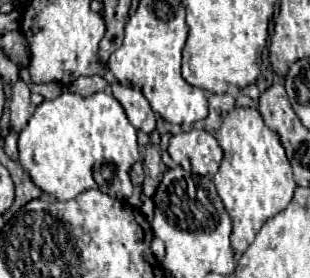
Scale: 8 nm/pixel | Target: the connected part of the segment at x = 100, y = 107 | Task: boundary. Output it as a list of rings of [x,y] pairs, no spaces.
[[[65,92],[55,100],[43,100],[19,134],[17,144],[23,170],[55,200],[71,200],[91,188],[119,200],[133,194],[129,170],[139,160],[137,130],[109,92],[97,92],[89,98]]]

